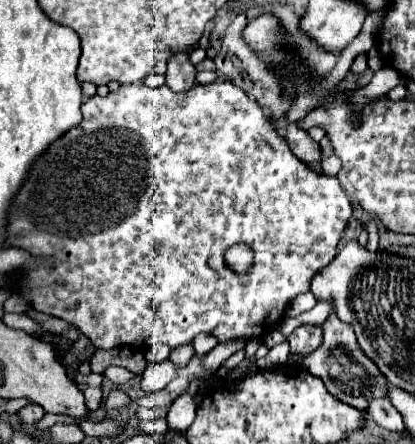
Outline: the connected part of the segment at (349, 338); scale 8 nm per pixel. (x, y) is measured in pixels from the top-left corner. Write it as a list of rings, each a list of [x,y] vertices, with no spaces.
[[[334,313],[324,321],[324,343],[318,351],[304,357],[302,365],[316,377],[320,377],[326,385],[326,389],[342,403],[364,411],[368,407],[368,401],[374,397],[386,397],[388,381],[386,377],[374,367],[374,363],[358,349],[354,331],[348,323],[342,323]]]

